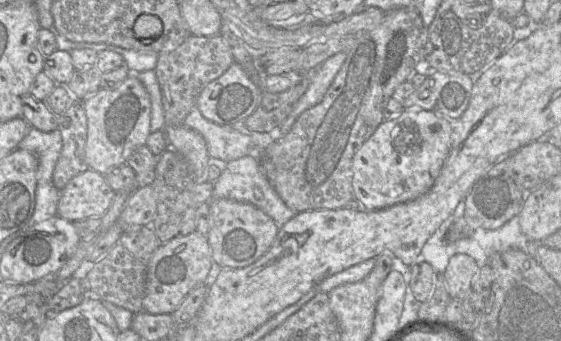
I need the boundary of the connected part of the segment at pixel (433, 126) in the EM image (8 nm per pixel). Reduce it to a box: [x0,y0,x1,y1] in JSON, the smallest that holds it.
[354,109,452,210]

